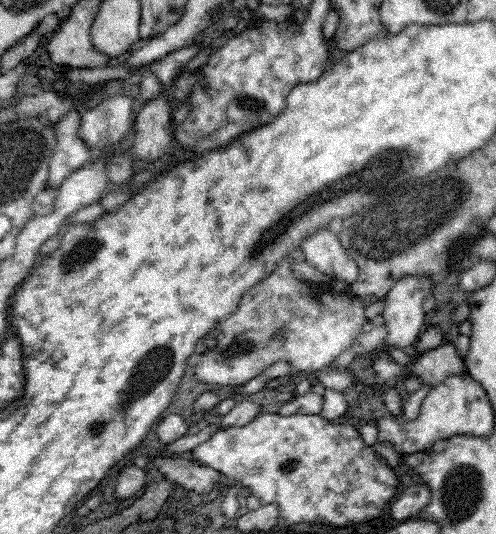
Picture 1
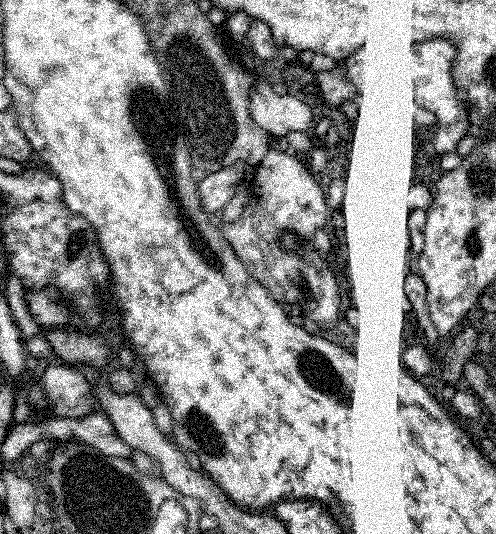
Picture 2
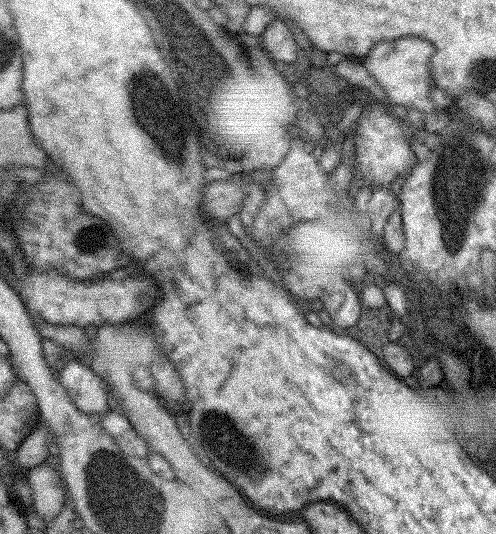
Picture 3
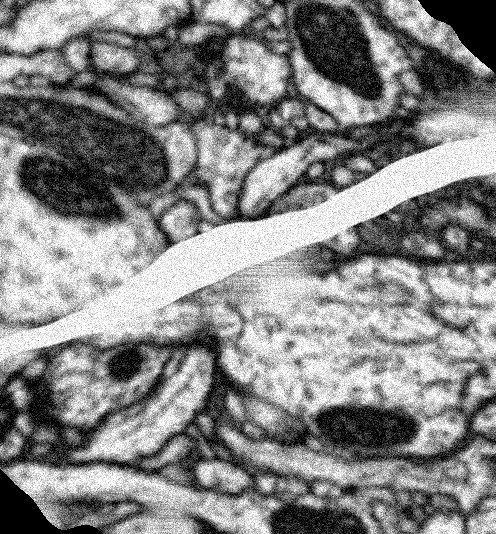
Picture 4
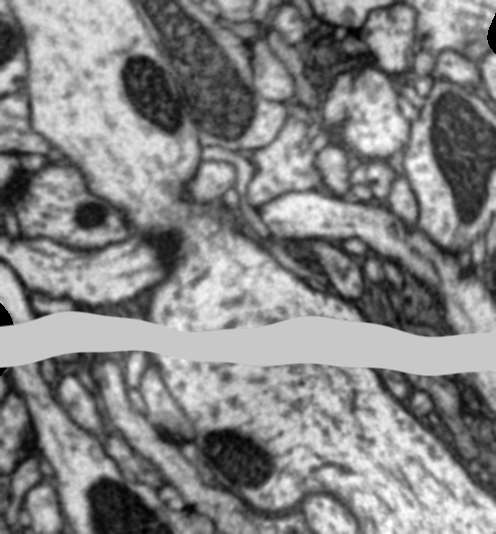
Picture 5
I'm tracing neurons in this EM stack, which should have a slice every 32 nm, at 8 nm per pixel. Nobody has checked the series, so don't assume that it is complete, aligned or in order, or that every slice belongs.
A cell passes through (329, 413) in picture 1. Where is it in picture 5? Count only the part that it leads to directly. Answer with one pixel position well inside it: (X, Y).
(380, 175)

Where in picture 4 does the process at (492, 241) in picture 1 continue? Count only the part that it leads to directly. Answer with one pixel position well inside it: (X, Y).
(76, 50)

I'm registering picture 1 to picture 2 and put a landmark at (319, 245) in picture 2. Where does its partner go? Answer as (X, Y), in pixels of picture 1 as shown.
(278, 364)

